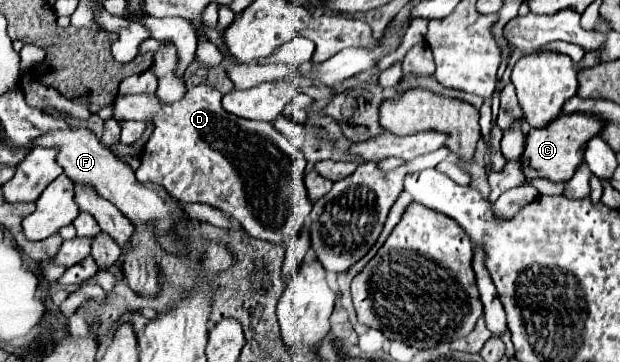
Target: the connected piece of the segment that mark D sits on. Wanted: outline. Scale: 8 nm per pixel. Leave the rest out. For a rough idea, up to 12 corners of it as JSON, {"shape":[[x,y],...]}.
{"shape":[[208,85],[162,103],[120,97],[154,125],[136,179],[288,243],[312,201],[306,159]]}

